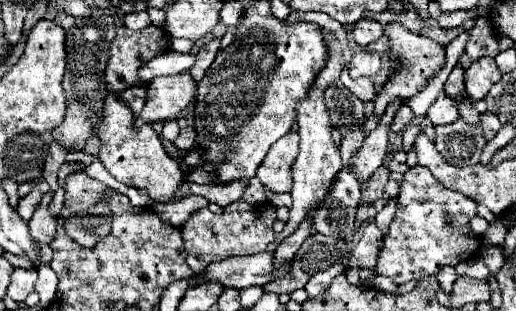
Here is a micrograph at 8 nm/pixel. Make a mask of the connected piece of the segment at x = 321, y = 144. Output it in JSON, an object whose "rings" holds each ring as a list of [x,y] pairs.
{"rings":[[[321,28],[323,32],[323,38],[325,38],[325,44],[329,46],[329,58],[327,58],[327,64],[323,66],[323,70],[317,74],[315,82],[309,86],[307,90],[307,96],[303,100],[297,102],[295,106],[295,112],[297,112],[297,124],[299,124],[299,156],[293,164],[293,190],[291,190],[291,196],[293,196],[293,206],[291,206],[291,218],[289,222],[285,224],[285,230],[281,234],[277,234],[277,240],[273,244],[269,244],[267,250],[275,250],[275,246],[291,236],[291,232],[295,232],[295,228],[299,226],[299,220],[303,220],[303,216],[307,216],[307,212],[311,210],[311,204],[317,204],[329,184],[333,182],[335,174],[343,168],[343,162],[341,162],[341,152],[339,148],[335,146],[335,140],[333,140],[333,134],[331,134],[331,118],[329,118],[329,108],[325,106],[323,102],[323,92],[335,82],[339,80],[341,76],[341,70],[345,68],[345,58],[343,58],[343,48],[335,36],[333,30],[329,28]]]}

